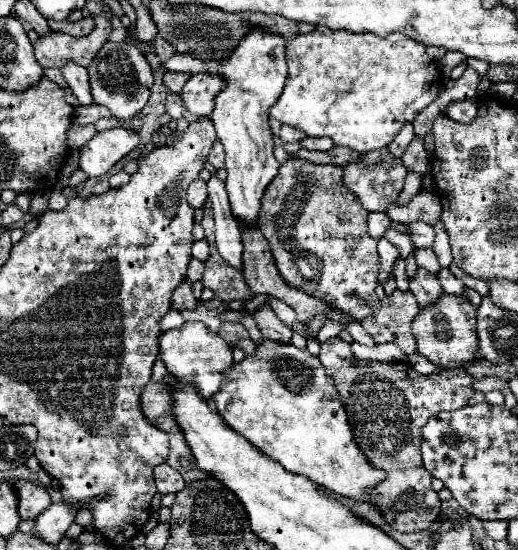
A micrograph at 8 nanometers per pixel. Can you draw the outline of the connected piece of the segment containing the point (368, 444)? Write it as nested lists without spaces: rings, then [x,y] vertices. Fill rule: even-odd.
[[[340,337],[322,343],[318,357],[338,387],[362,451],[372,465],[388,473],[388,479],[372,489],[376,507],[396,531],[428,529],[440,515],[440,499],[432,489],[432,475],[422,465],[420,429],[432,415],[468,405],[470,393],[474,393],[472,375],[464,369],[420,375],[408,363],[384,363],[384,367],[368,369],[364,363],[356,365],[352,361],[350,345]]]

